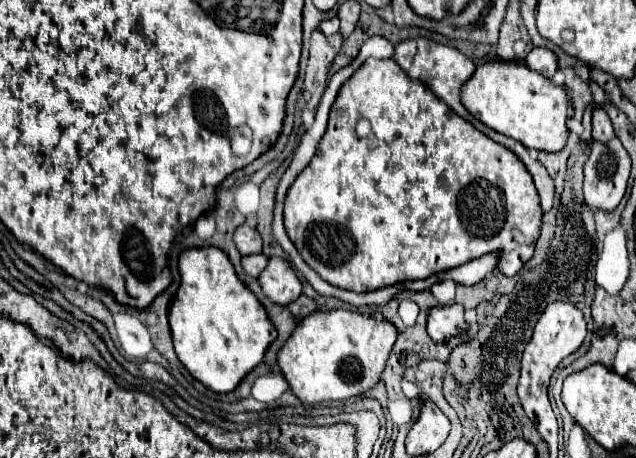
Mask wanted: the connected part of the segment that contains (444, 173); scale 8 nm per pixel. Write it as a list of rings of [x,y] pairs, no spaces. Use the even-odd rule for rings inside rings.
[[[366,59],[364,65],[342,85],[336,103],[330,111],[328,129],[316,149],[316,155],[312,157],[310,165],[296,177],[292,183],[286,205],[284,205],[284,225],[288,231],[288,237],[304,257],[304,261],[330,285],[336,285],[340,289],[348,291],[374,291],[378,287],[396,285],[400,281],[410,279],[426,279],[430,275],[436,275],[440,271],[464,265],[466,261],[472,261],[476,257],[482,257],[486,253],[504,251],[508,253],[508,277],[518,273],[518,267],[522,267],[534,253],[534,243],[540,235],[542,227],[542,207],[540,197],[536,193],[534,181],[524,169],[522,161],[510,151],[474,129],[468,121],[452,113],[448,105],[438,101],[438,97],[426,87],[420,85],[420,81],[412,81],[400,65],[396,65],[394,59]],[[366,119],[370,123],[370,131],[366,135],[358,135],[358,123]]]

